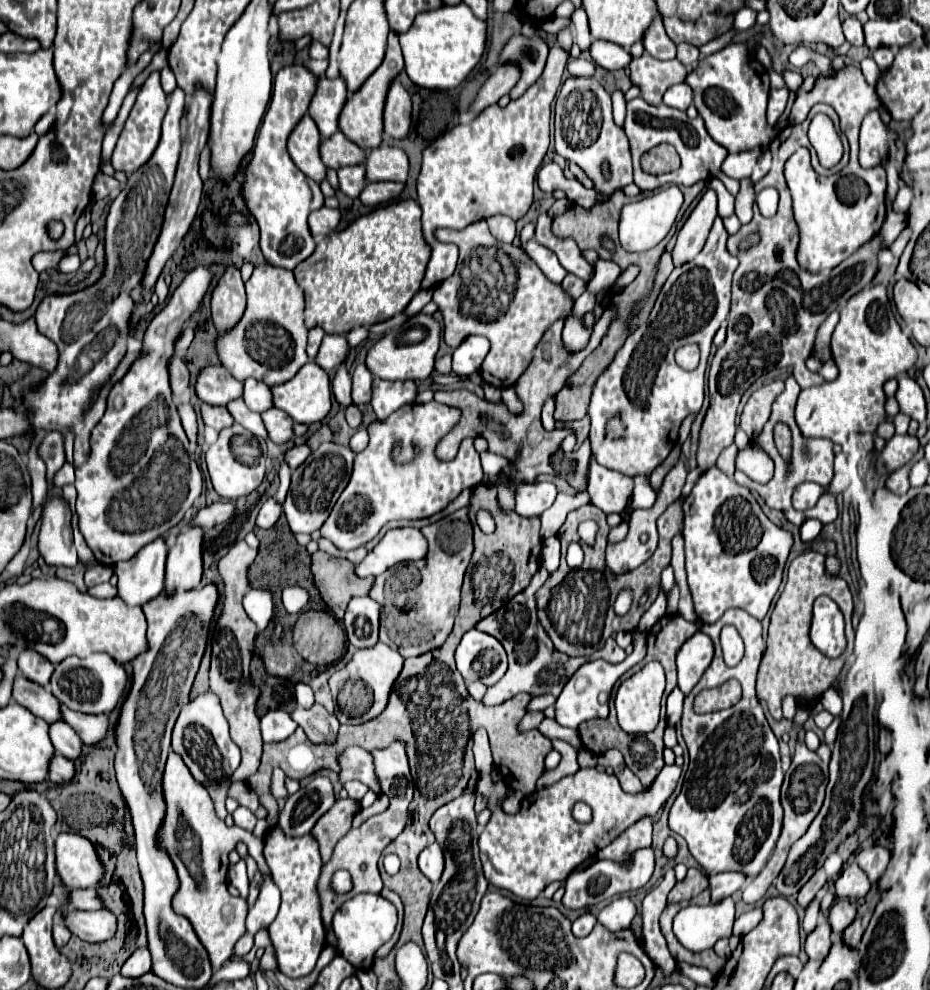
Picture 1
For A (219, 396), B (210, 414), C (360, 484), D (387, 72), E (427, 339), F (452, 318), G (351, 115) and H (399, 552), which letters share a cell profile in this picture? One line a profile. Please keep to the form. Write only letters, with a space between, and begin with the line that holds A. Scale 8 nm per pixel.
A
B
C
D G
E
F
H

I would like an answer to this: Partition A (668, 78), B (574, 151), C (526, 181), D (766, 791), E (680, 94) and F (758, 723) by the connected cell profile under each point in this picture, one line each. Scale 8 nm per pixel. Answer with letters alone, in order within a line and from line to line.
A
B
C
D F
E

